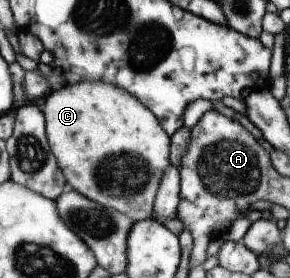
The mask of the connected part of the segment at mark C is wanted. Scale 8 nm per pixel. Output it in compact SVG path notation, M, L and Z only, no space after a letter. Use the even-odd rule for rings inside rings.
M104 81L63 85L43 99L46 132L61 171L69 186L89 199L117 208L138 221L147 221L156 212L156 199L170 161L171 137L152 108L145 107L125 88Z

